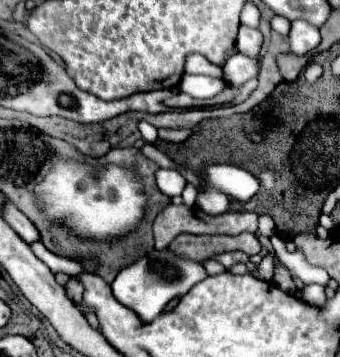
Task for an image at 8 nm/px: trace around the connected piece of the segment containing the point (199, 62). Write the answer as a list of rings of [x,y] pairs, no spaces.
[[[189,55],[187,63],[185,63],[185,73],[199,73],[199,75],[209,75],[209,77],[223,79],[223,69],[213,65],[213,63],[209,63],[201,55]]]

